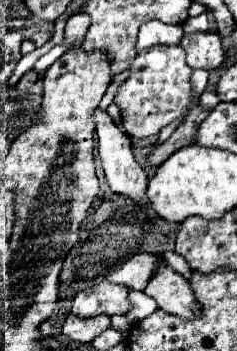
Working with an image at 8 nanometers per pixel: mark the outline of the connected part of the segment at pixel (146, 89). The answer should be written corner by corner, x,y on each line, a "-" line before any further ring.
152,46
140,50
130,68
130,76
114,96
114,104
120,108
126,132
132,138
148,138
180,116
186,116
188,106
194,100
190,76
192,68
186,64
186,54
180,46

